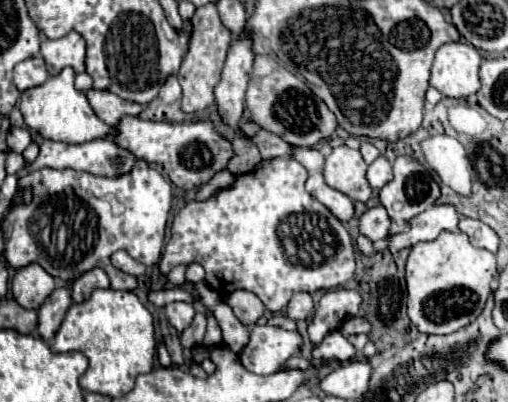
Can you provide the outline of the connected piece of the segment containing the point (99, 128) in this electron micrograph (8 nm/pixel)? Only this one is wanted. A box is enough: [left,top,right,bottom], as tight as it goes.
[20,67,116,143]

